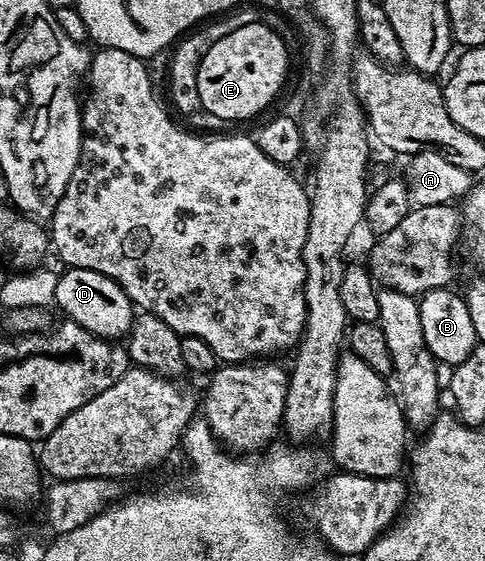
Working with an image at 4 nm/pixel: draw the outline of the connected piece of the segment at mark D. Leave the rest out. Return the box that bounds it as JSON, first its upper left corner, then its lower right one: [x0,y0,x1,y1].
[53,269,136,340]

